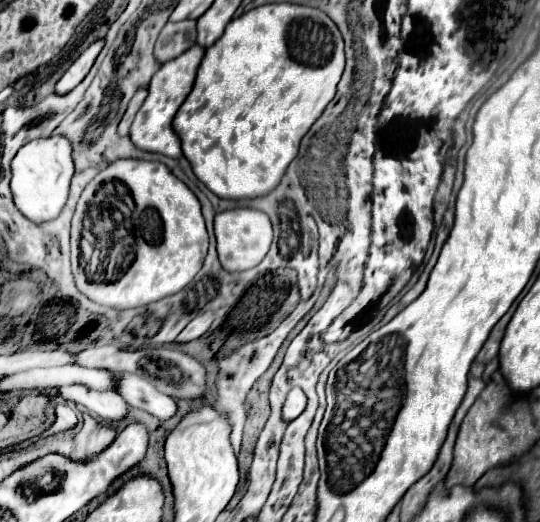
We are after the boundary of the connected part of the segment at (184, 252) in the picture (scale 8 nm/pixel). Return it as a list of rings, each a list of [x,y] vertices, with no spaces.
[[[120,159],[108,165],[108,169],[100,171],[90,181],[80,199],[80,209],[84,203],[88,205],[102,183],[112,179],[122,181],[130,189],[136,203],[136,213],[132,215],[136,233],[136,261],[128,267],[128,273],[124,273],[120,281],[112,281],[112,285],[92,285],[92,281],[84,281],[84,269],[80,269],[80,249],[76,245],[72,251],[72,263],[78,289],[92,301],[114,309],[140,307],[178,293],[200,271],[202,261],[208,253],[208,231],[200,211],[200,201],[164,163]]]

